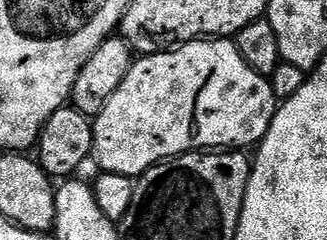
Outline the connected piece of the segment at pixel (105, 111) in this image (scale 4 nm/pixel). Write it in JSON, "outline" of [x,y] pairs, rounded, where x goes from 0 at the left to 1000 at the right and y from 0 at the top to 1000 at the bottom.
{"outline":[[[654,158],[569,175],[407,254],[385,333],[373,333],[361,383],[324,417],[324,450],[312,450],[281,513],[281,658],[315,721],[370,725],[413,750],[465,692],[541,658],[547,642],[780,613],[813,567],[847,454],[850,417],[832,379],[829,338],[777,300],[777,283],[740,250],[719,171]]]}

